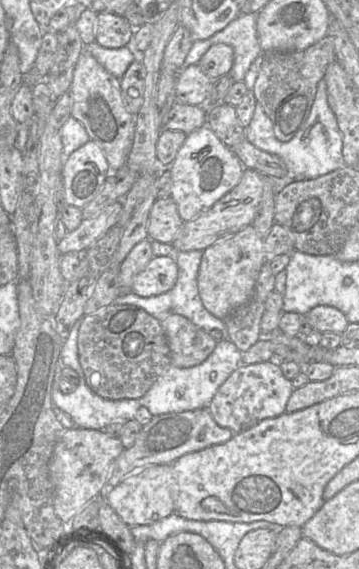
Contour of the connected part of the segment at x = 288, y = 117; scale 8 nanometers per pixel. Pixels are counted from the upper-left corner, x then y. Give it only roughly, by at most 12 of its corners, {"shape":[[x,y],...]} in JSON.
{"shape":[[325,36],[262,54],[253,94],[288,142],[305,129],[336,60]]}

